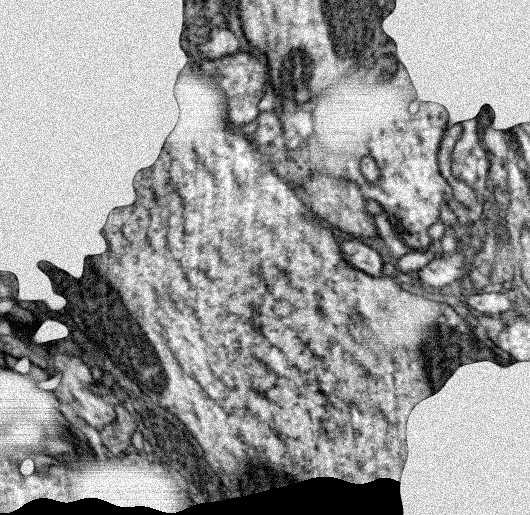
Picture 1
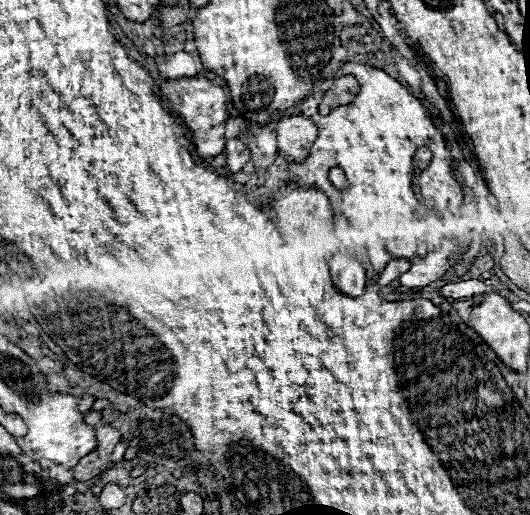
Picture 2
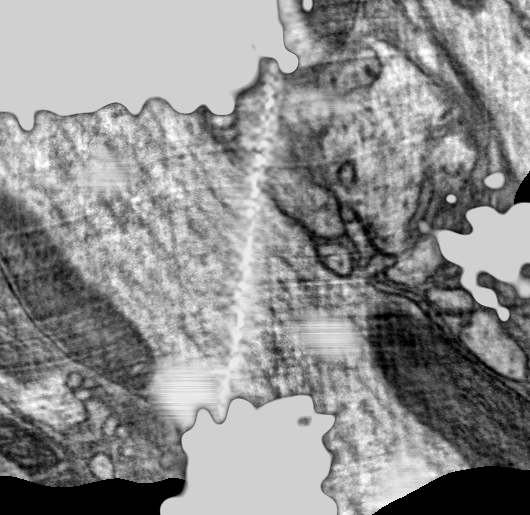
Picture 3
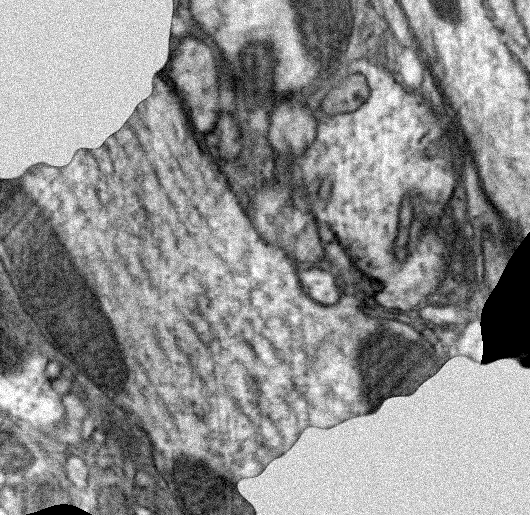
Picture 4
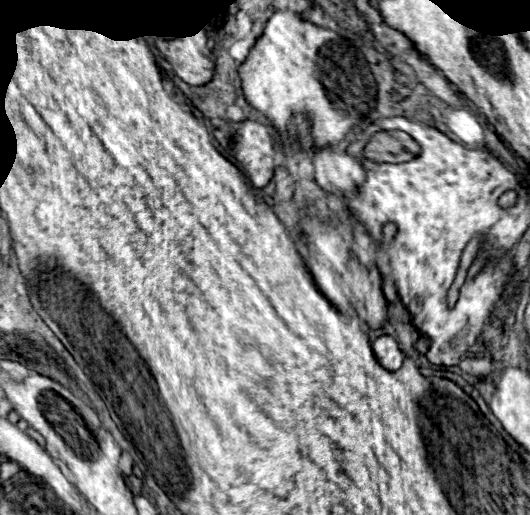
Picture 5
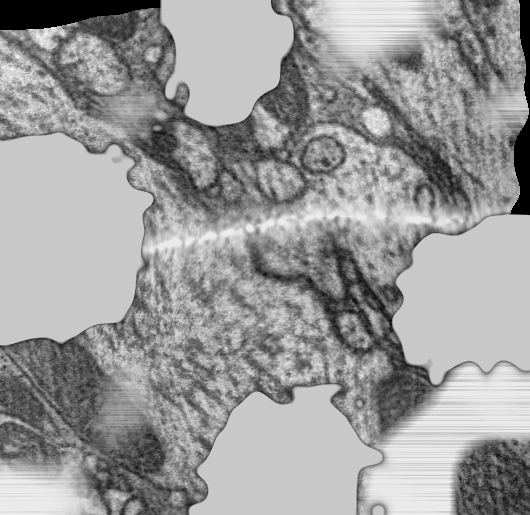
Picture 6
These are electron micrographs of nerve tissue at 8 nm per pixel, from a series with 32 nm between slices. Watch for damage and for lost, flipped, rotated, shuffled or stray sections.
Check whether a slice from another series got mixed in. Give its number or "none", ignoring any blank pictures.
none

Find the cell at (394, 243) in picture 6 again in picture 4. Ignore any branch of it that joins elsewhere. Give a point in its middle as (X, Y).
(377, 155)

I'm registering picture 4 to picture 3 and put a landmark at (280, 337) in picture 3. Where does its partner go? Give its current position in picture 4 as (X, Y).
(263, 378)

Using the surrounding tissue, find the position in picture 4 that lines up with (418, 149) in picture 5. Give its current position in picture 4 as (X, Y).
(368, 93)

